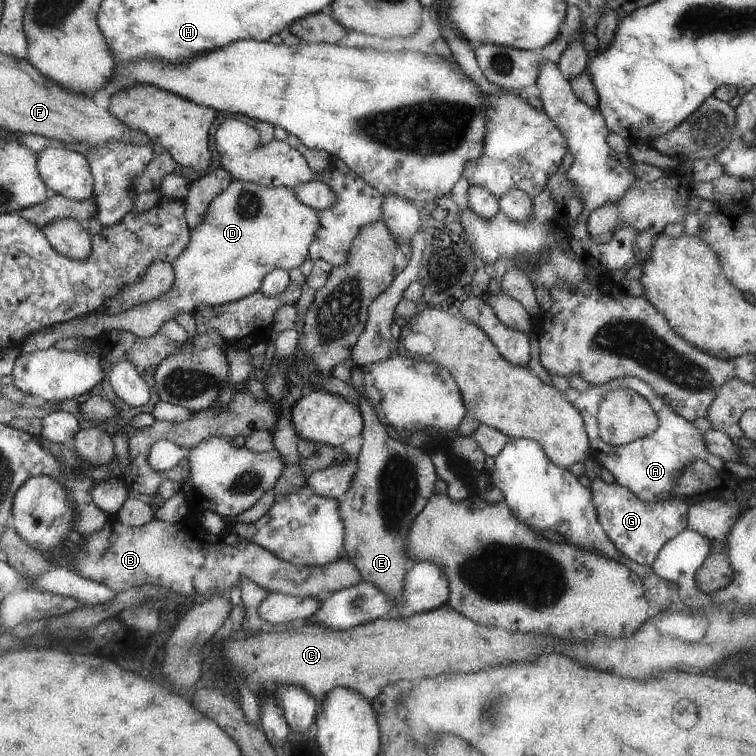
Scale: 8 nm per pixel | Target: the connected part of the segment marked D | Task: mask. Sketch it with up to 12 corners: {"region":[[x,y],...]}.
{"region":[[234,178],[190,228],[160,298],[28,336],[146,339],[200,304],[252,295],[298,268],[319,211],[293,188]]}

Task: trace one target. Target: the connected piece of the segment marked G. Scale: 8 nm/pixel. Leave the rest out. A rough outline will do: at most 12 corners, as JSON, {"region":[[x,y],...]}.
{"region":[[594,478],[596,520],[612,544],[651,566],[687,528],[687,502],[644,502]]}

